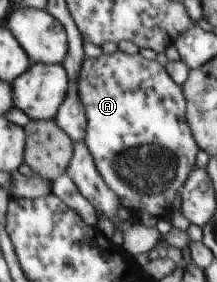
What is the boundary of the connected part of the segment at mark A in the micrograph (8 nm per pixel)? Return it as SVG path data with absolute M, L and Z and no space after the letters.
M120 50L101 54L98 58L85 56L78 72L78 98L87 118L84 143L92 156L98 173L108 188L118 196L123 208L130 212L148 212L166 219L178 192L181 192L190 172L196 168L200 148L188 127L186 100L182 87L167 74L165 67L155 60L146 60L140 53L128 55Z

